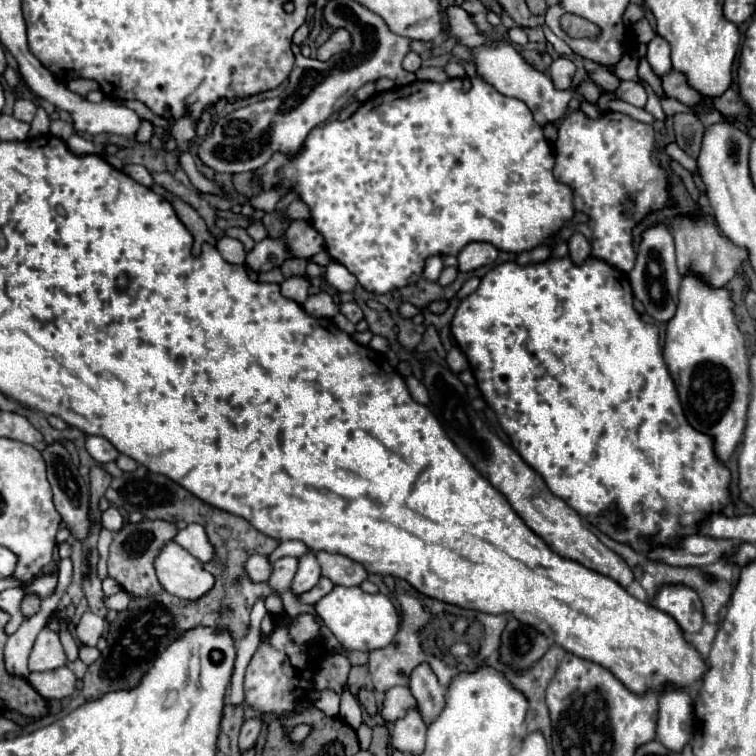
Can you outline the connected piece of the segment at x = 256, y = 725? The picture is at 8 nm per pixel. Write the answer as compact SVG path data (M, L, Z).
M253 717L253 719L247 719L241 727L241 735L239 735L239 747L241 751L247 751L259 737L263 729L263 721L259 717Z

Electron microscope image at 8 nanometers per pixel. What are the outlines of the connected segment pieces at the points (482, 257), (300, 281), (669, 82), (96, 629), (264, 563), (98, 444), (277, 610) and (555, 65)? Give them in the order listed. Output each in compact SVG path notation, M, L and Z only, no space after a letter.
M477 241L469 243L457 255L459 271L473 271L483 265L491 265L491 263L495 263L497 255L499 255L499 249L493 247L491 243L477 243Z
M289 277L289 279L285 279L281 283L281 289L283 289L283 295L287 299L293 299L293 301L297 301L301 305L309 297L309 293L307 293L309 279L307 277Z
M679 71L665 73L661 77L661 85L663 85L663 91L667 97L673 97L685 105L691 105L691 107L701 105L701 95L687 85L687 79L683 73L679 73Z
M85 613L81 617L81 621L77 623L77 629L75 629L77 639L83 645L89 645L89 647L97 645L97 641L103 635L103 631L105 631L105 621L99 615L95 615L95 613Z
M251 555L247 561L245 561L245 573L247 577L253 581L253 583L261 583L261 581L267 581L269 575L271 575L271 565L265 557L261 555Z
M89 435L85 439L85 449L97 463L109 463L119 457L119 451L107 439L97 437L97 435Z
M272 593L265 600L267 612L272 615L280 614L283 611L281 598L276 593Z
M557 57L553 63L551 63L551 79L553 79L553 85L557 89L569 89L571 87L571 79L575 75L575 63L565 59L565 57Z

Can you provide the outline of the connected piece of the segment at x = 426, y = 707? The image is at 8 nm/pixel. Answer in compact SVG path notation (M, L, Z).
M419 665L411 675L409 689L417 697L419 713L425 725L431 725L445 709L445 687L439 685L437 677L427 665Z

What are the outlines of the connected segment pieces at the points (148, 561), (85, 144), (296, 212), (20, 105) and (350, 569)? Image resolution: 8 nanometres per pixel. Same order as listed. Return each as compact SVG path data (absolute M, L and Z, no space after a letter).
M143 519L139 523L127 523L121 531L115 533L111 551L109 551L109 577L115 579L131 597L153 597L163 591L157 573L155 573L155 559L159 551L175 539L177 525L171 521L161 519Z
M73 135L67 139L67 145L73 153L79 153L79 155L87 155L87 153L101 153L103 151L103 145L95 145L87 139L81 139L79 135Z
M300 200L293 201L287 207L287 214L290 220L309 220L311 216L311 210L309 207Z
M17 99L15 101L15 119L19 121L25 121L25 123L31 123L33 117L35 117L35 111L37 111L37 105L29 99Z
M319 551L317 561L321 565L321 575L331 579L335 585L361 585L367 579L367 571L361 563L351 561L345 555L339 553L327 553L327 551Z

